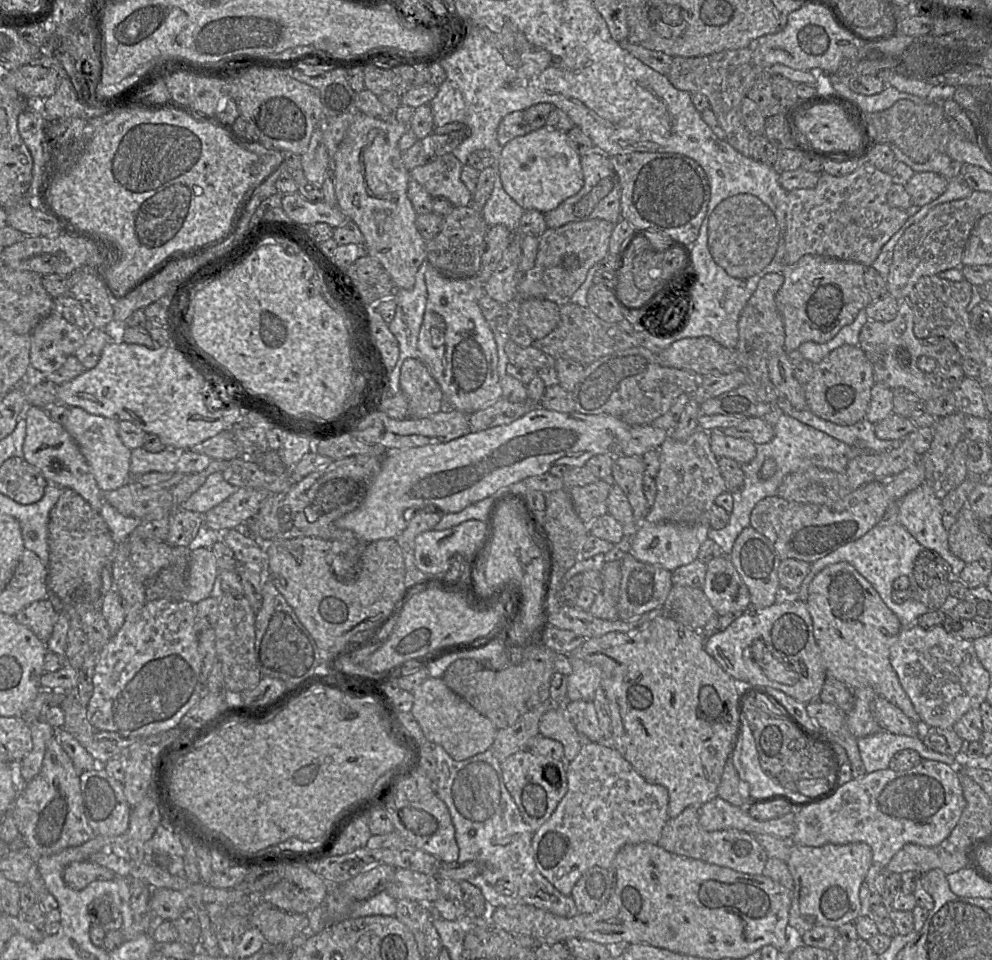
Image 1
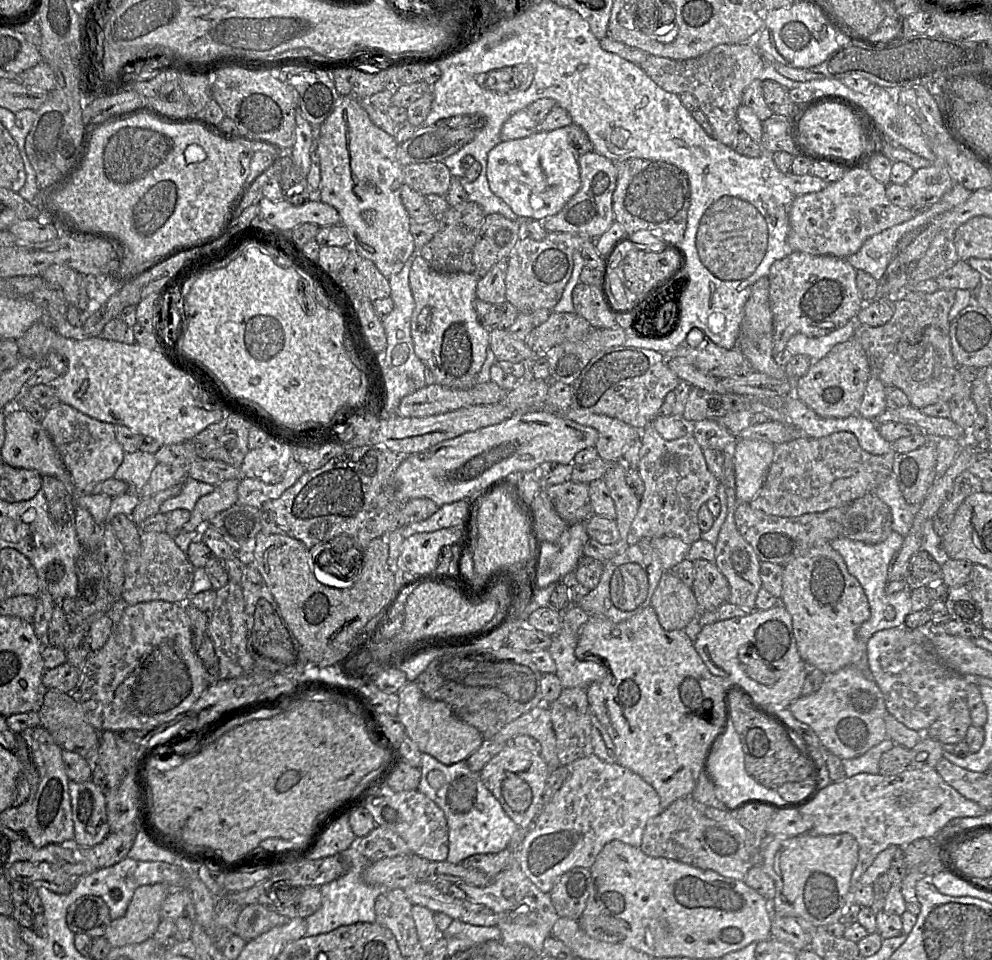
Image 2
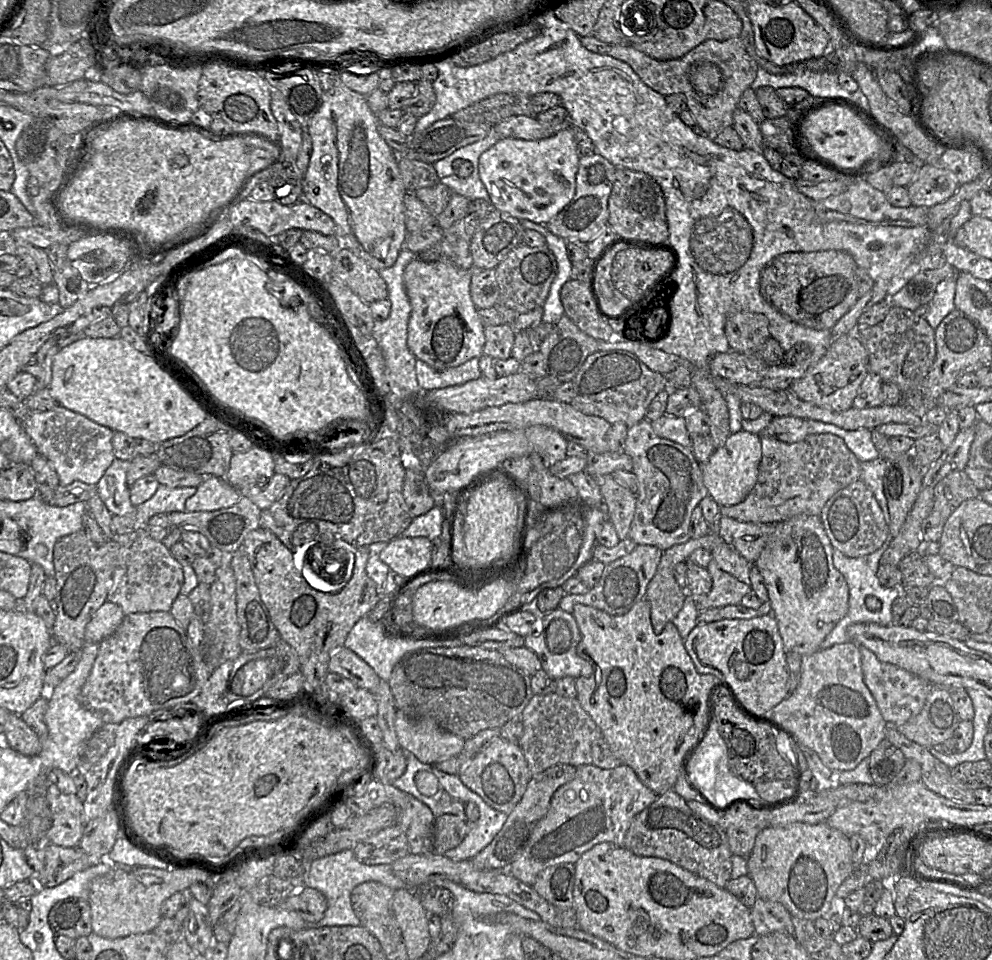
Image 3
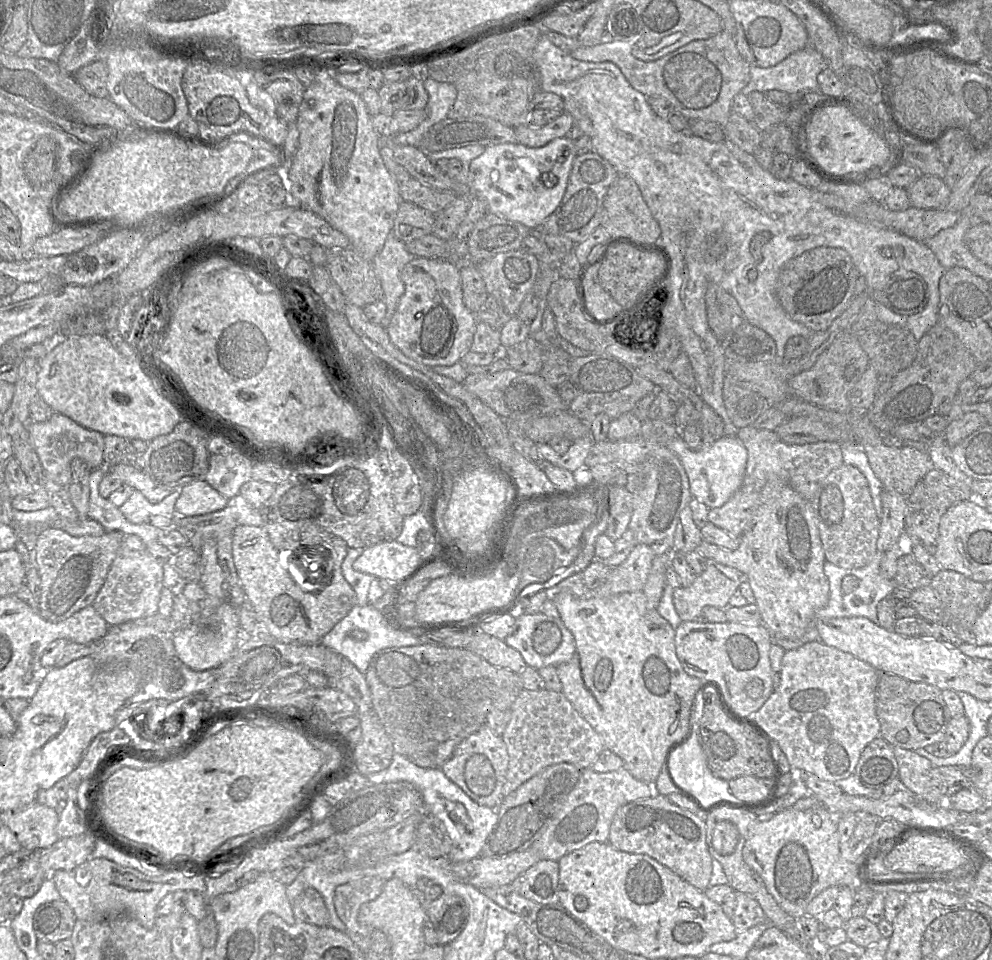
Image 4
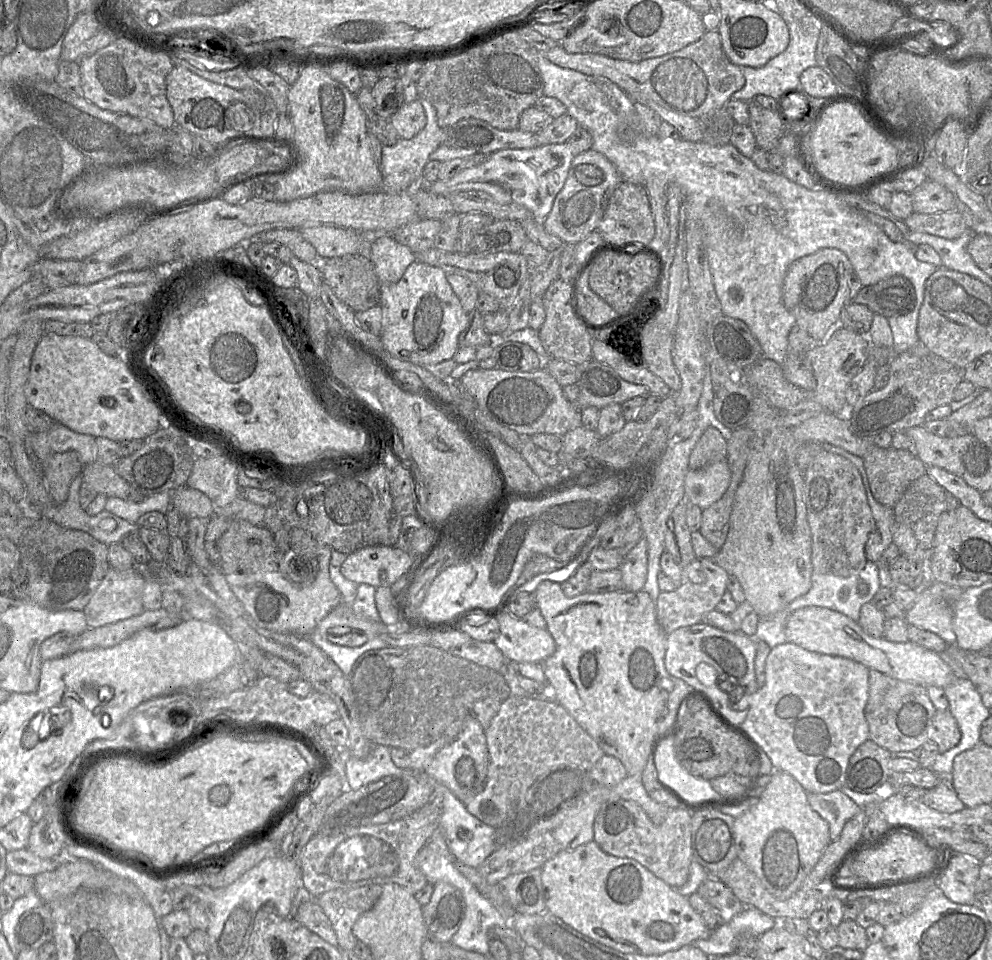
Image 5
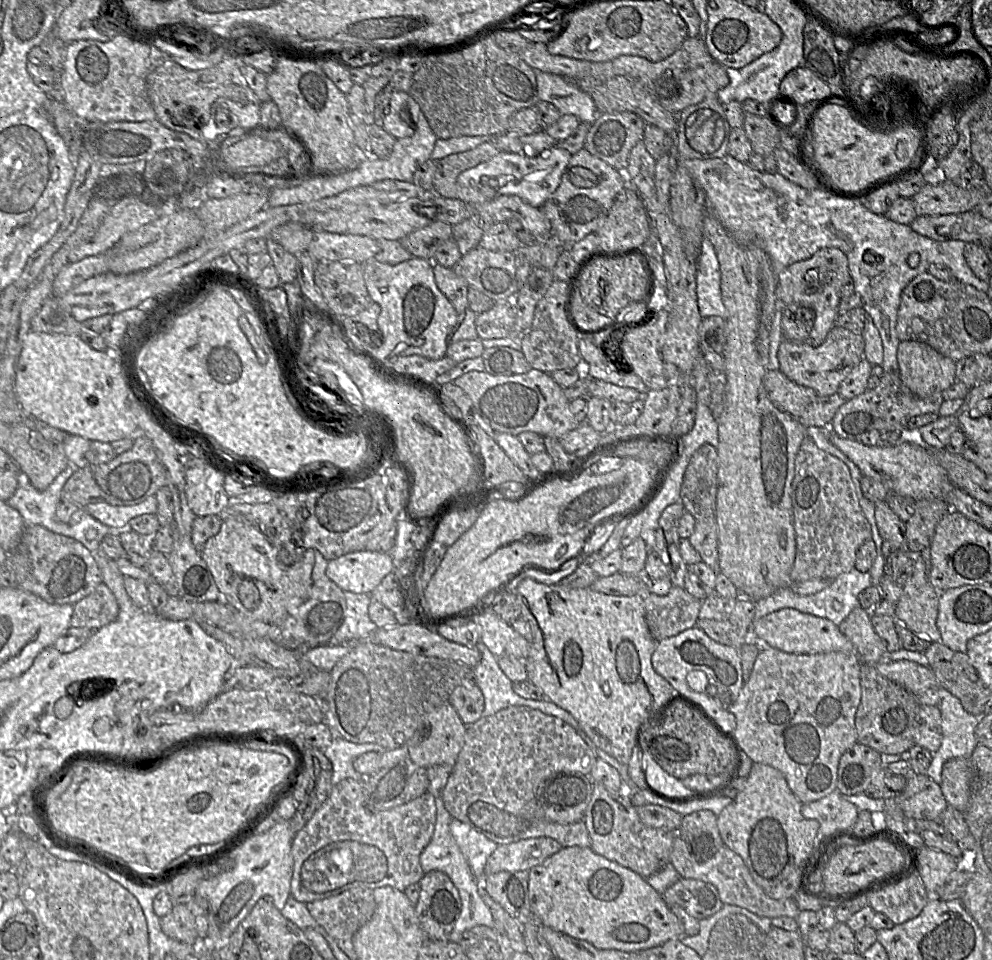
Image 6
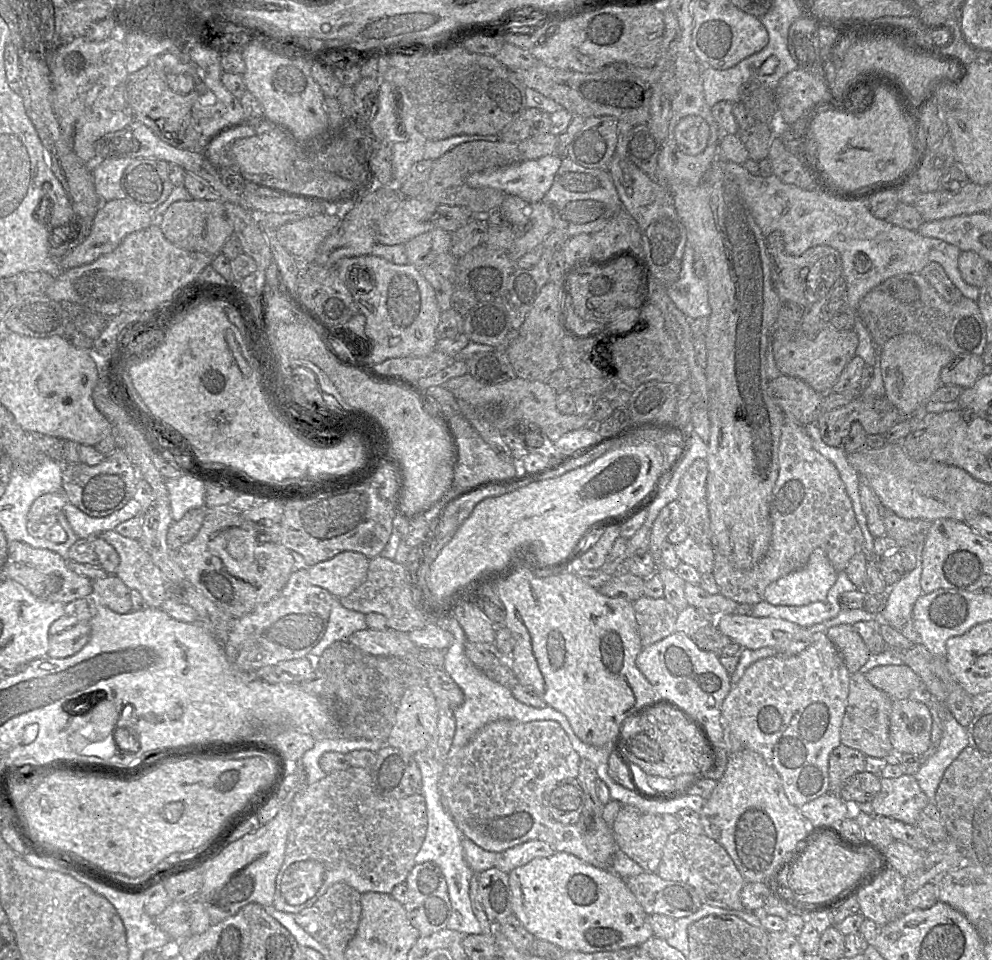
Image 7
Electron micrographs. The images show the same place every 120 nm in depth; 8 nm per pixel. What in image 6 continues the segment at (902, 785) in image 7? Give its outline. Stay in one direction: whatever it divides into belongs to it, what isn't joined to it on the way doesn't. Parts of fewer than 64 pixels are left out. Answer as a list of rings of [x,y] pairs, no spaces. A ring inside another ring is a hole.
[[[906,775],[907,783],[900,795],[893,801],[907,818],[939,820],[949,806],[940,784],[927,775]]]

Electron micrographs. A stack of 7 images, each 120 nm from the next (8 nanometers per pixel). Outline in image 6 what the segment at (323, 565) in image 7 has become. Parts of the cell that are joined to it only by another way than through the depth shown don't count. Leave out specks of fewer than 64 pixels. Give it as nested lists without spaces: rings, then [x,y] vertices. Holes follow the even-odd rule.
[[[362,550],[329,560],[326,575],[343,591],[370,594],[394,568],[388,553]]]

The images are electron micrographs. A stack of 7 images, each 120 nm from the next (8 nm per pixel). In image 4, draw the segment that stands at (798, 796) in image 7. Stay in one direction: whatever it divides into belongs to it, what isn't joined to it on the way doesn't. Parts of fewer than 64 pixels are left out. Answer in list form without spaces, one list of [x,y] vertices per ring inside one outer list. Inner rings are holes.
[[[819,641],[807,642],[796,649],[785,651],[781,660],[779,684],[763,706],[752,717],[764,729],[772,741],[779,746],[791,768],[811,773],[821,780],[835,783],[854,773],[864,748],[875,738],[880,737],[880,722],[876,713],[876,687],[879,675],[880,673],[871,665],[849,653],[825,645]]]

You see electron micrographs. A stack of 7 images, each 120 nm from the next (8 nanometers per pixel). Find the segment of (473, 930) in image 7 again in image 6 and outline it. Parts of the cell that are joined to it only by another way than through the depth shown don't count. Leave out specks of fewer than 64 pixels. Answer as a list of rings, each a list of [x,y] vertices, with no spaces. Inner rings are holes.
[[[441,795],[435,797],[435,805],[436,823],[433,836],[423,849],[419,862],[424,873],[432,870],[441,871],[457,888],[461,899],[461,912],[448,940],[460,943],[462,934],[473,927],[486,926],[495,930],[491,911],[479,895],[479,884],[485,876],[486,862],[498,845],[469,825],[452,818],[444,806]]]

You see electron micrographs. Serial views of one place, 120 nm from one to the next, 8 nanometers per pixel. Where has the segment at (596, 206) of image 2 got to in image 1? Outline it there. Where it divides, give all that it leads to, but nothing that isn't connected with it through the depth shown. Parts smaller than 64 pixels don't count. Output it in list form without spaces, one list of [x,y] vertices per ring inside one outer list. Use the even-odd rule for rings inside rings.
[[[597,150],[581,156],[584,185],[577,194],[564,200],[557,208],[544,213],[548,228],[592,219],[603,219],[616,224],[621,219],[621,187],[610,157]]]

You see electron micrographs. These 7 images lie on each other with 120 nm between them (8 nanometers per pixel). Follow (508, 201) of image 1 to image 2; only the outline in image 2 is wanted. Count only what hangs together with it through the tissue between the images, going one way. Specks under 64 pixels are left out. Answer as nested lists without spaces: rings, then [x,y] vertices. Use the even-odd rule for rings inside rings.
[[[482,168],[478,178],[472,182],[465,176],[458,179],[468,194],[468,201],[477,203],[486,215],[498,213],[518,222],[520,217],[512,211],[509,205],[491,191],[487,179],[487,168]]]

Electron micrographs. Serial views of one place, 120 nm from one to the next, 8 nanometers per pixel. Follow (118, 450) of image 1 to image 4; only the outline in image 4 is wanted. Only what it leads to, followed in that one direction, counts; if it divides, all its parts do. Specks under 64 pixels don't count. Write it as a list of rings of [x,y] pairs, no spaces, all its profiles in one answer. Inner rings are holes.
[[[54,413],[45,422],[29,423],[28,432],[31,443],[40,459],[44,478],[54,482],[57,486],[68,487],[70,484],[70,464],[74,458],[84,460],[91,470],[103,464],[105,435],[83,427],[63,414]]]

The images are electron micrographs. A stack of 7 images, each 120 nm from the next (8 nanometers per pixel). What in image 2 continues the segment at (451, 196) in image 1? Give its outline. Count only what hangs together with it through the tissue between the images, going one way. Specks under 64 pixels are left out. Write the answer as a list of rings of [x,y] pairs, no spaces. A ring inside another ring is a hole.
[[[443,162],[410,164],[403,167],[403,183],[423,196],[446,196],[452,175]]]

